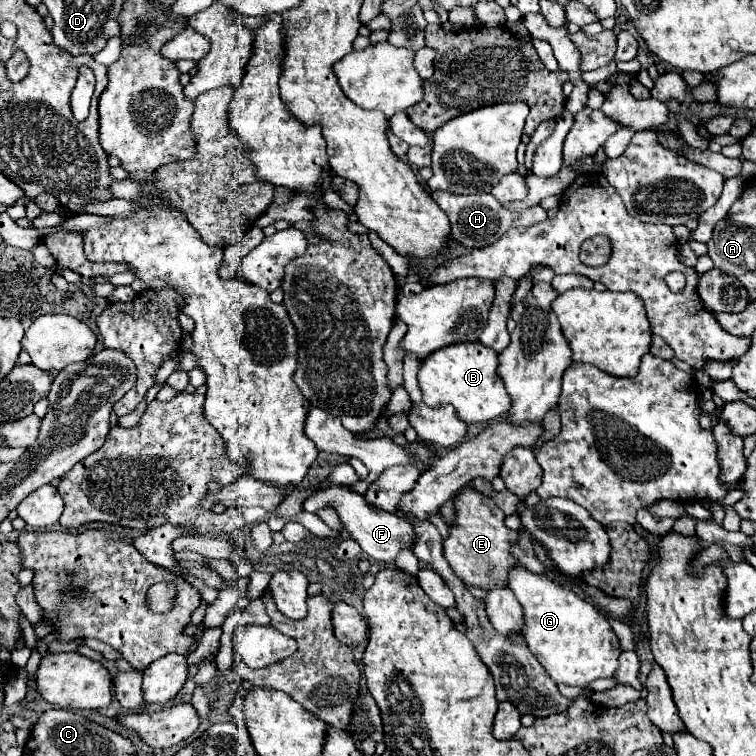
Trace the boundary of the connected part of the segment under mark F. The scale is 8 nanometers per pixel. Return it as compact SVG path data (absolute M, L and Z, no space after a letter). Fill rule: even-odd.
M332 484L328 488L316 490L310 498L304 500L304 510L306 512L318 512L320 508L326 508L326 506L330 506L330 508L334 508L338 512L338 518L346 526L350 538L354 542L358 542L360 548L362 548L362 552L366 556L374 558L374 560L382 560L382 562L394 564L394 560L396 560L396 556L398 556L398 552L402 548L412 548L410 546L410 538L414 538L412 526L406 520L398 518L396 514L388 514L384 510L378 510L362 494L354 492L350 486ZM402 532L406 532L404 538L402 538Z

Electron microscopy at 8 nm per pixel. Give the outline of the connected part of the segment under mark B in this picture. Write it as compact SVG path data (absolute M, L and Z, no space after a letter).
M460 342L444 346L420 362L418 386L422 402L438 406L438 402L452 404L456 416L464 422L490 422L500 418L510 408L510 394L498 376L498 354L486 350L480 342Z

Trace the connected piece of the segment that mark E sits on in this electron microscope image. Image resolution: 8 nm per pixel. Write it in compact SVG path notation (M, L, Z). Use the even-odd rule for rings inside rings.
M468 486L468 490L462 490L456 496L454 522L448 526L448 538L444 540L444 558L454 574L466 584L474 584L482 590L490 586L490 582L506 584L506 574L516 566L514 558L510 558L510 542L514 542L514 538L518 538L518 532L504 526L504 512L492 498Z

